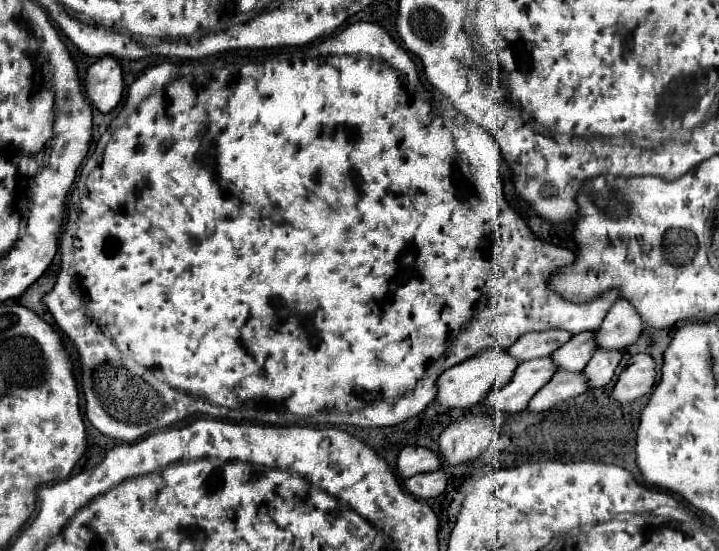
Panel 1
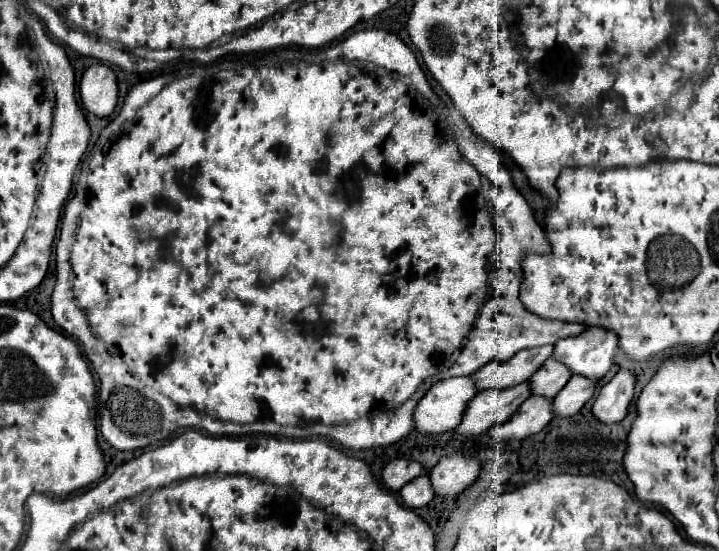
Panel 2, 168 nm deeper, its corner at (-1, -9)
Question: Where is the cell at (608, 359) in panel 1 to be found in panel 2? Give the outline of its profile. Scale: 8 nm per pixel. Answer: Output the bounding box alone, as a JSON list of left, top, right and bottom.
[551,376,593,416]

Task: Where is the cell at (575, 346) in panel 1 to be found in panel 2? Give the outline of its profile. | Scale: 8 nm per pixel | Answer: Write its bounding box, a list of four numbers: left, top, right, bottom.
[527,358,571,398]

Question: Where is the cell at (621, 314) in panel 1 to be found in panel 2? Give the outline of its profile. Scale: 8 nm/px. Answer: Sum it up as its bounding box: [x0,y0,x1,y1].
[553,328,617,380]

